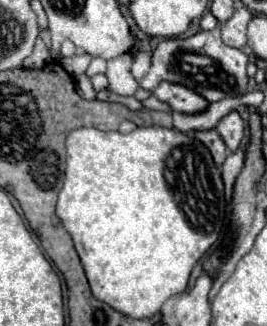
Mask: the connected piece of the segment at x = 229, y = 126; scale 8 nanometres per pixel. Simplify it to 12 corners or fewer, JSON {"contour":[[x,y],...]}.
{"contour":[[237,111],[227,113],[217,133],[229,151],[237,151],[245,123]]}

